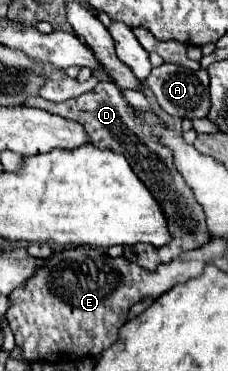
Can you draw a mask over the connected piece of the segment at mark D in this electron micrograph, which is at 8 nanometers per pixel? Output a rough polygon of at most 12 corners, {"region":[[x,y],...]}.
{"region":[[113,82],[27,106],[83,124],[89,144],[123,154],[163,208],[173,240],[123,248],[155,270],[211,240],[203,208]]}

